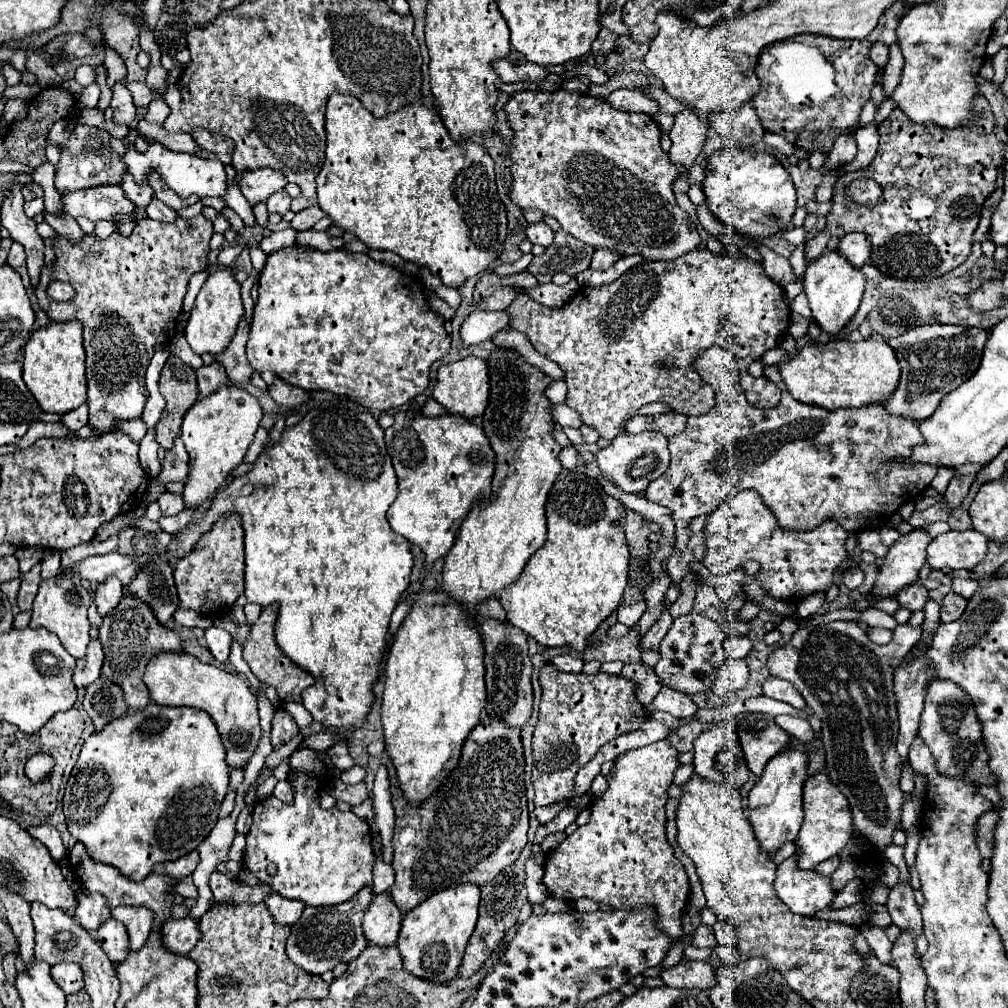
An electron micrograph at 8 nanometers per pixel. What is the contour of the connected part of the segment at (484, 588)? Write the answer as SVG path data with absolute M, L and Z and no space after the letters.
M494 348L486 358L488 376L490 376L490 396L488 406L482 414L482 430L490 440L490 446L496 454L496 470L492 478L492 496L488 502L474 504L466 514L462 528L454 540L454 546L444 556L444 592L462 602L472 614L474 606L490 596L496 596L508 584L512 584L524 570L528 558L546 542L546 516L544 504L552 484L562 472L558 460L562 446L554 440L554 420L550 416L550 400L544 396L544 390L550 386L552 378L540 368L528 364L512 348Z

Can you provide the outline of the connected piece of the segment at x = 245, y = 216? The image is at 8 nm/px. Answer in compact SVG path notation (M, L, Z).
M226 166L226 174L228 174L228 184L230 184L230 186L228 186L230 192L226 192L226 196L224 196L226 204L244 220L246 226L256 226L254 214L252 214L252 206L246 202L246 198L240 194L238 184L234 182L234 176L236 176L234 168L232 168L232 166Z

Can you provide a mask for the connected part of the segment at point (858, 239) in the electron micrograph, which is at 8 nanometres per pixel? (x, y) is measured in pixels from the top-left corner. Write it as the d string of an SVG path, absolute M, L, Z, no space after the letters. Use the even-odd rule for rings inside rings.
M852 232L842 236L838 250L848 258L850 264L862 268L870 260L870 238L864 232Z

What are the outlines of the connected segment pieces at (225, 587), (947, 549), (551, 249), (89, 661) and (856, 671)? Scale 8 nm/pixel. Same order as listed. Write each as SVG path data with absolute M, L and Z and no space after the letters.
M222 516L214 528L198 540L192 552L176 562L174 580L180 608L210 612L230 608L238 596L244 594L244 532L240 516Z
M964 530L964 532L946 532L936 536L928 544L928 564L934 570L942 570L944 566L950 566L954 570L958 568L974 568L980 564L986 556L988 540L976 530Z
M558 230L554 234L554 242L544 250L544 254L532 260L532 266L528 270L532 274L566 272L570 276L576 276L590 266L592 254L594 254L592 246L584 244L582 240L576 240L564 230Z
M92 638L86 656L76 660L76 668L74 668L74 684L76 684L76 688L86 688L94 680L98 680L102 664L104 664L102 644L100 644L98 638Z
M828 622L828 624L802 624L790 642L768 658L768 670L772 676L784 678L796 686L796 690L804 696L806 704L812 712L822 720L822 744L826 750L826 768L828 778L836 784L850 802L854 828L866 836L874 846L886 848L892 844L894 832L900 828L904 792L900 790L900 768L898 768L898 710L892 690L894 670L902 662L902 658L910 652L910 648L920 640L922 626L898 624L890 644L878 646L868 640L866 632L856 622Z

